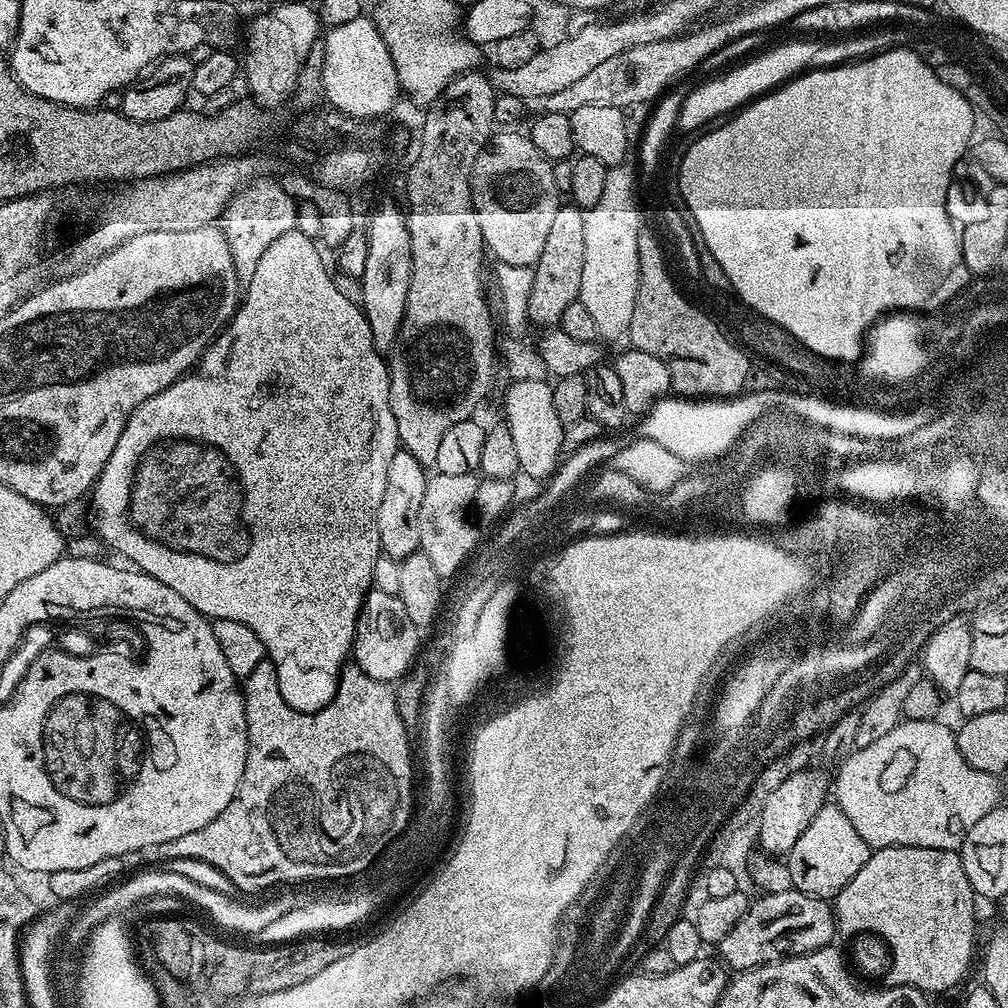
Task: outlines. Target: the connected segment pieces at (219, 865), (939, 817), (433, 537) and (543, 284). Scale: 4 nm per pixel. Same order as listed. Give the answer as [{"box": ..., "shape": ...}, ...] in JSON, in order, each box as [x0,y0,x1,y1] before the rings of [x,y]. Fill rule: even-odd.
[{"box":[142,658,414,894],"shape":[[[266,658],[262,662],[258,662],[258,666],[254,666],[254,670],[250,670],[248,676],[243,677],[242,691],[244,693],[244,709],[246,710],[246,726],[248,727],[248,753],[246,754],[246,766],[242,770],[242,782],[238,782],[238,790],[234,794],[230,806],[226,806],[226,810],[222,810],[222,814],[218,814],[218,818],[214,818],[214,822],[202,826],[202,830],[193,830],[191,834],[182,834],[182,838],[174,838],[170,842],[146,846],[142,856],[143,859],[146,858],[149,860],[149,865],[159,865],[161,863],[159,860],[201,860],[202,863],[209,864],[212,868],[217,868],[234,887],[240,888],[241,893],[248,894],[251,888],[262,886],[266,889],[268,888],[268,880],[284,880],[284,876],[328,876],[328,872],[348,872],[348,868],[356,868],[356,860],[364,860],[364,856],[372,856],[372,852],[376,852],[376,848],[380,848],[380,844],[384,844],[386,839],[392,836],[392,833],[396,832],[396,829],[400,829],[400,826],[404,824],[404,819],[413,815],[408,811],[408,786],[414,781],[414,774],[412,774],[414,748],[408,745],[410,732],[405,728],[402,718],[399,716],[398,706],[396,705],[396,693],[391,683],[384,683],[370,678],[370,675],[364,673],[355,662],[348,662],[345,663],[344,668],[340,671],[340,685],[332,701],[317,712],[299,712],[289,706],[286,698],[282,698],[282,690],[278,690],[278,674],[276,673],[276,668],[272,665],[271,660]]]},{"box":[835,719,1001,850],"shape":[[[901,719],[900,724],[894,726],[894,730],[890,730],[890,734],[885,734],[882,738],[878,738],[878,742],[872,742],[870,746],[856,748],[839,765],[841,768],[836,780],[840,785],[836,788],[835,803],[840,805],[842,814],[846,814],[846,818],[850,818],[850,823],[853,824],[854,830],[858,830],[858,834],[862,834],[862,838],[867,842],[869,848],[879,850],[882,848],[897,848],[898,846],[918,846],[919,848],[937,848],[938,850],[959,849],[960,843],[964,841],[966,834],[970,830],[970,826],[974,826],[974,822],[986,818],[986,814],[990,814],[990,810],[994,810],[1001,803],[1000,784],[996,781],[999,779],[993,773],[974,770],[974,766],[970,766],[970,762],[966,762],[966,758],[962,758],[962,750],[958,750],[955,731],[951,727],[948,729],[946,725],[940,723],[939,719]]]},{"box":[420,472,477,578],"shape":[[[436,472],[428,476],[420,515],[420,551],[426,558],[430,558],[434,570],[438,570],[442,578],[455,577],[477,551],[476,528],[468,517],[468,512],[470,514],[473,511],[477,483],[477,477],[473,474]]]},{"box":[528,202,586,325],"shape":[[[571,202],[561,203],[558,214],[550,221],[550,231],[542,245],[542,254],[532,268],[534,286],[530,290],[528,318],[533,325],[559,325],[566,306],[577,303],[582,286],[582,257],[586,250],[584,212]]]}]

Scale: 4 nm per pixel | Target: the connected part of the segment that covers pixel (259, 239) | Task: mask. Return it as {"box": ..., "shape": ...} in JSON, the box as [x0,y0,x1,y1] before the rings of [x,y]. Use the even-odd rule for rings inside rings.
{"box":[218,177,298,292],"shape":[[[259,177],[232,196],[218,218],[218,227],[230,246],[239,288],[243,292],[250,286],[260,258],[268,247],[282,235],[297,229],[298,207],[295,197],[282,190],[279,181]]]}

